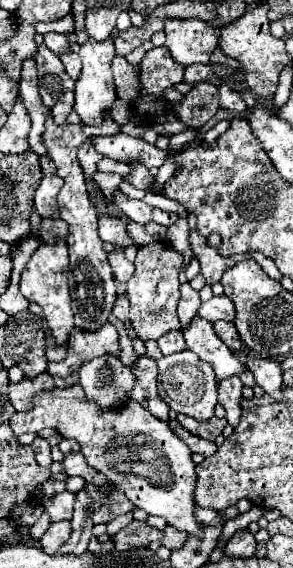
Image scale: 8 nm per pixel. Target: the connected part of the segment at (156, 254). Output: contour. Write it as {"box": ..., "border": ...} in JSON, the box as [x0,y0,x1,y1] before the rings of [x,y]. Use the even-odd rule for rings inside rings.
{"box":[126,241,182,341],"border":[[[156,241],[144,247],[138,247],[138,257],[134,261],[136,271],[126,283],[126,293],[130,299],[130,323],[136,331],[136,335],[142,341],[154,339],[158,341],[164,333],[172,329],[182,329],[178,315],[176,315],[176,305],[180,299],[180,283],[178,283],[178,273],[182,267],[182,255],[172,249],[168,241]]]}

